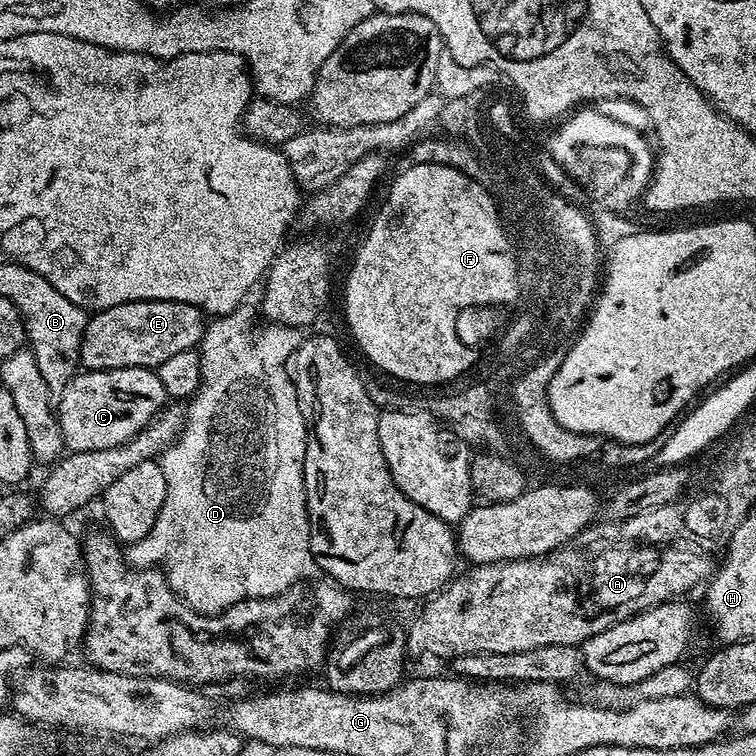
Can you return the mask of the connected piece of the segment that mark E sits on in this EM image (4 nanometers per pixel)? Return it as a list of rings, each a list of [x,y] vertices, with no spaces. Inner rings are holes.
[[[124,300],[121,304],[109,303],[93,311],[80,342],[80,364],[90,372],[109,372],[119,368],[156,369],[166,358],[182,354],[182,350],[193,350],[204,338],[206,313],[198,306],[177,300]]]

